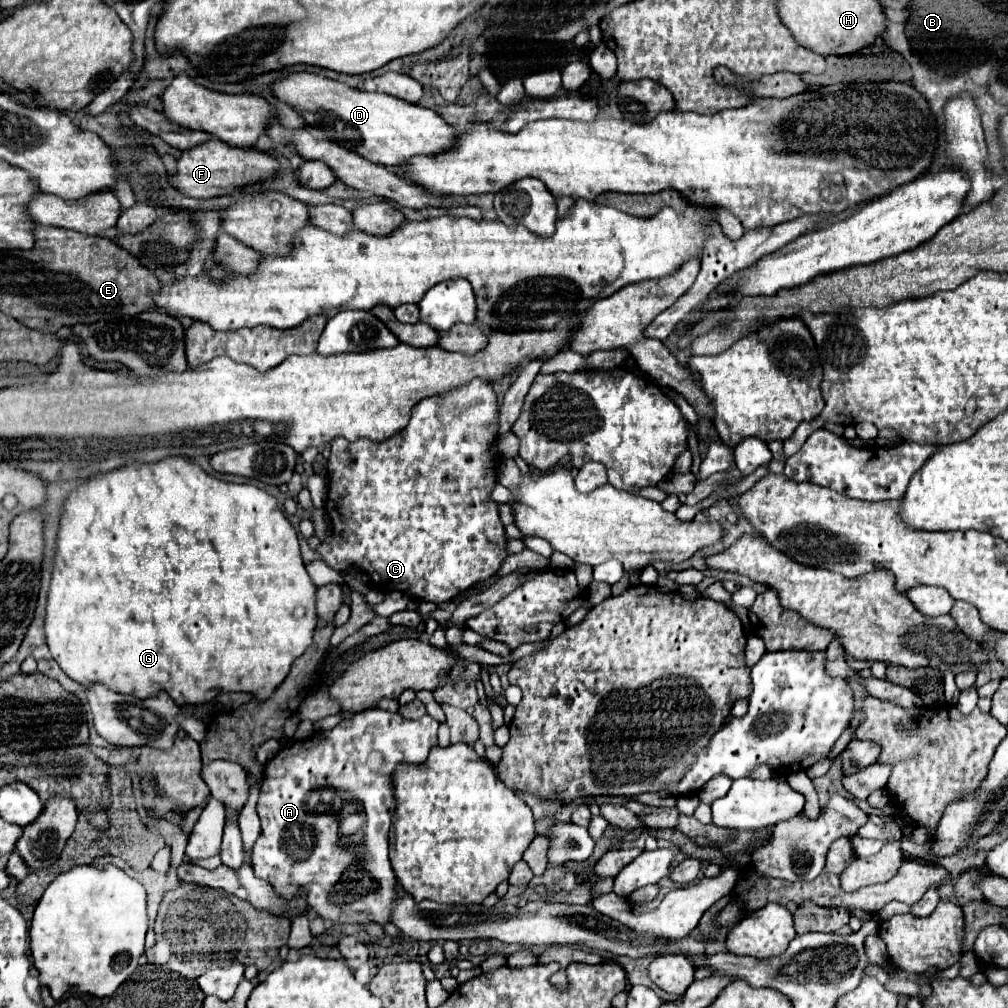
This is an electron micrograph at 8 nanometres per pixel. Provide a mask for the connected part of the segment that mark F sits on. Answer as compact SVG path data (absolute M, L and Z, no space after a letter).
M212 138L204 144L198 144L196 148L182 150L180 158L176 160L176 172L174 174L166 172L166 180L184 196L212 198L212 196L230 194L238 186L246 186L256 180L270 178L276 174L276 170L278 170L278 162L270 154L254 148L248 148L248 150L236 148L218 138Z

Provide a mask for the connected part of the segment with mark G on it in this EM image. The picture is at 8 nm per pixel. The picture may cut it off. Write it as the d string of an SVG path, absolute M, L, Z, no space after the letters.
M166 456L158 462L128 462L120 468L114 468L110 472L98 472L88 476L80 486L76 486L64 500L62 504L62 514L60 514L60 526L58 526L58 534L56 534L56 556L54 556L54 570L52 570L52 580L50 580L50 590L48 590L48 602L46 602L46 618L44 618L44 634L46 634L46 644L50 648L52 658L60 664L60 668L76 682L80 682L82 686L86 684L102 684L110 690L122 692L122 694L134 694L140 698L146 696L154 696L154 692L158 690L166 690L172 700L178 706L194 706L194 704L204 704L206 700L212 700L220 690L222 692L252 692L252 694L260 694L260 700L266 700L274 688L278 684L282 684L282 680L286 678L286 674L290 672L292 662L302 656L302 652L312 644L312 632L316 628L316 586L312 584L312 580L308 578L308 572L304 568L302 556L300 556L300 548L298 548L298 534L292 528L292 524L286 520L282 508L278 506L278 500L268 494L266 490L260 490L254 484L230 484L230 482L222 482L210 474L206 474L196 462L184 458L184 456Z

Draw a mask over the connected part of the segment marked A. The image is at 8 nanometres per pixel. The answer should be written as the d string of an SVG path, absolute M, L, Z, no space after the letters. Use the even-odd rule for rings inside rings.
M372 708L372 710L366 710L366 712L358 712L354 718L350 720L342 720L338 726L334 726L332 730L326 730L326 732L318 732L314 736L310 736L308 740L302 740L302 742L294 742L292 746L280 750L264 768L264 780L260 784L260 798L258 798L258 806L256 806L256 812L260 816L260 822L262 822L262 832L258 836L258 840L254 842L252 846L252 868L254 868L254 874L262 880L268 880L274 890L284 896L284 898L292 898L298 888L304 888L306 890L306 896L308 896L308 906L318 914L322 916L324 920L332 920L334 924L352 924L352 922L376 922L376 924L384 924L390 920L390 904L394 900L394 884L396 884L396 876L394 876L394 870L390 866L390 860L388 860L388 834L390 834L390 824L392 824L392 814L394 814L394 808L396 808L396 802L394 802L394 790L392 790L392 772L394 768L400 764L400 762L412 762L412 764L420 764L428 758L428 752L432 746L438 744L438 738L436 738L436 730L438 730L438 722L430 716L430 714L424 714L420 720L406 720L400 712L388 712L388 710L378 710L378 708ZM336 784L340 784L340 788L346 788L350 790L350 798L356 796L356 800L362 804L362 810L366 814L366 828L364 828L364 842L360 844L348 844L344 846L340 842L340 828L338 828L338 820L332 816L332 814L326 814L326 812L320 812L322 810L322 790L326 788L336 788Z

